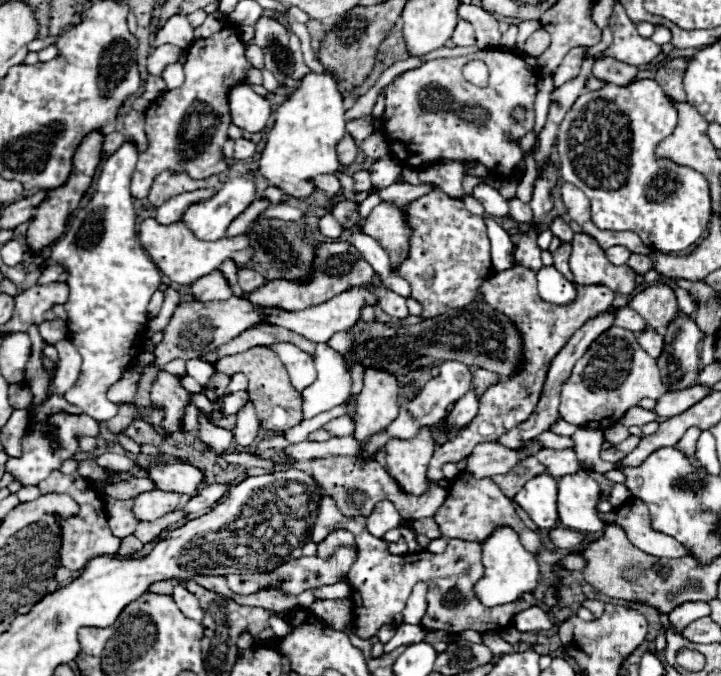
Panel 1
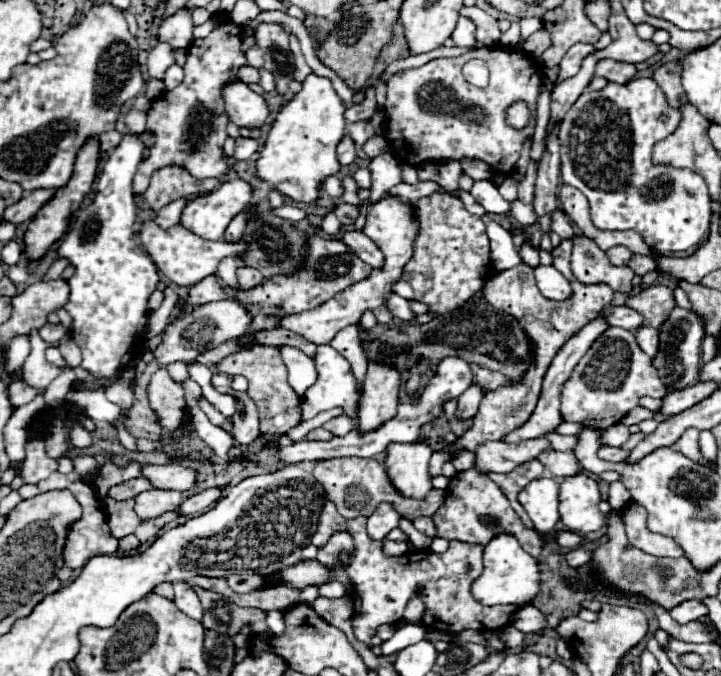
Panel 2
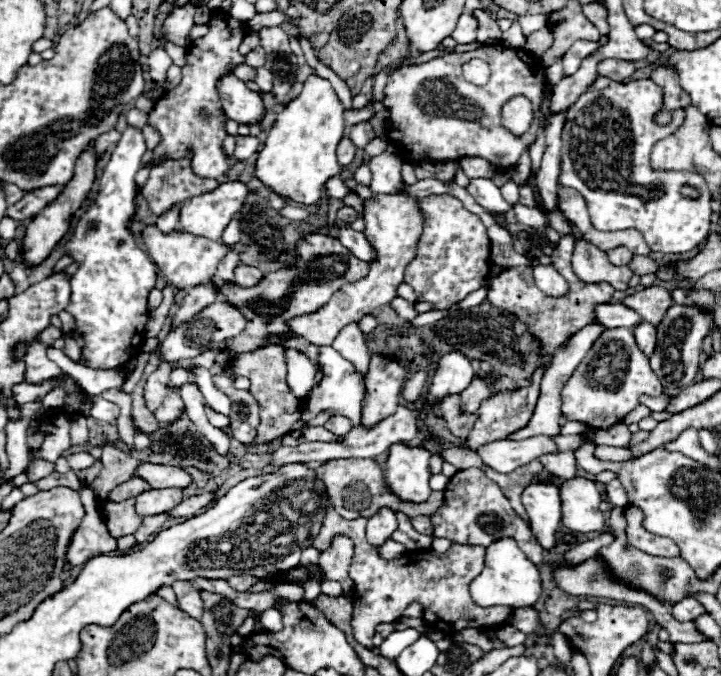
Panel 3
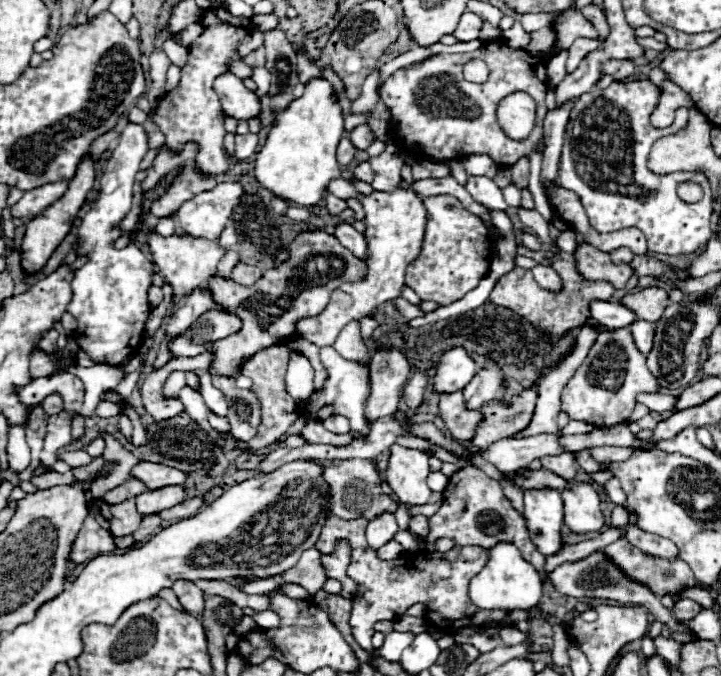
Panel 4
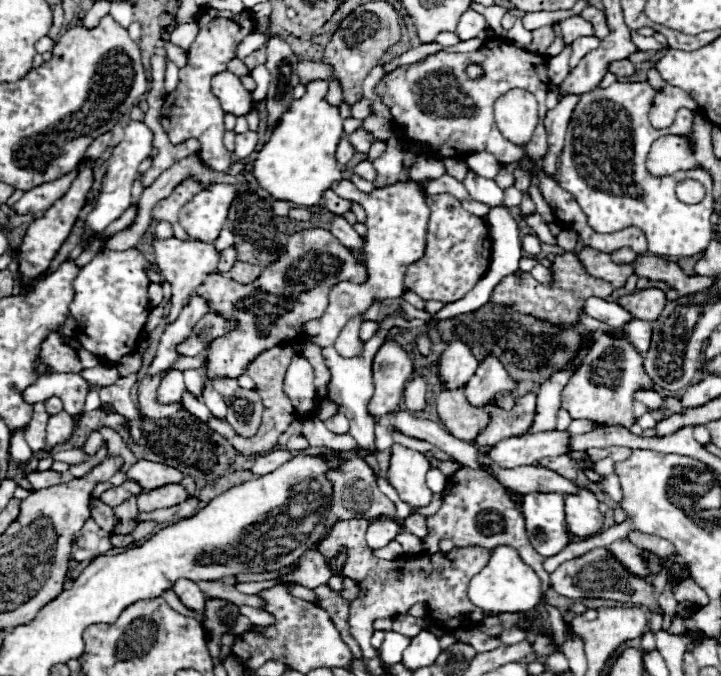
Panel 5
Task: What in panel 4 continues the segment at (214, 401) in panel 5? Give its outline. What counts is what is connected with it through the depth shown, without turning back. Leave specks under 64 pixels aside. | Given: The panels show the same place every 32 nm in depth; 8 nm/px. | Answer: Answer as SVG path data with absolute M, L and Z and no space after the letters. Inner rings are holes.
M208 370L200 372L200 392L202 392L204 402L208 404L208 408L210 408L212 412L226 414L228 404L226 404L226 400L224 400L224 394L220 394L220 392L212 386L212 374L210 374Z

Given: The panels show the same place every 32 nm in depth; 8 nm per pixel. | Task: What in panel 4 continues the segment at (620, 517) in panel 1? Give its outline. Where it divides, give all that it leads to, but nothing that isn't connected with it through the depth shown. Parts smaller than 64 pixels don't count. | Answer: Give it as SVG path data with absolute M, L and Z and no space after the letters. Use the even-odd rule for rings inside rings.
M628 514L630 520L628 520L628 530L626 530L626 538L632 546L636 546L638 550L646 552L646 554L652 554L652 556L660 556L660 558L676 558L678 556L678 548L676 544L672 544L668 538L660 538L656 534L648 534L648 532L642 532L636 524L636 514Z

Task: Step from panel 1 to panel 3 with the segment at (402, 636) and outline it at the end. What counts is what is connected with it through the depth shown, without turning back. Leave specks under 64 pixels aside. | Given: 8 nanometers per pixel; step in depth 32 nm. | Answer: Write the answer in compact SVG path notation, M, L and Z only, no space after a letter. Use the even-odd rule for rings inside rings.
M406 628L406 630L396 630L392 632L382 644L380 644L380 656L386 658L396 658L406 646L410 646L412 642L416 642L422 636L422 632L418 632L416 628Z

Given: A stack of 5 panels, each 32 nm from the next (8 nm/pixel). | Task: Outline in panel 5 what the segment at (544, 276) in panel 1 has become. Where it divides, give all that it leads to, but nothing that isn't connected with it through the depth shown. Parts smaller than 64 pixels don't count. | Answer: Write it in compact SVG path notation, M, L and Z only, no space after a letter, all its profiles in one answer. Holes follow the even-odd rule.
M536 264L536 266L532 268L532 276L534 276L540 284L550 284L550 282L554 280L552 270L550 270L548 266L542 266L542 264Z

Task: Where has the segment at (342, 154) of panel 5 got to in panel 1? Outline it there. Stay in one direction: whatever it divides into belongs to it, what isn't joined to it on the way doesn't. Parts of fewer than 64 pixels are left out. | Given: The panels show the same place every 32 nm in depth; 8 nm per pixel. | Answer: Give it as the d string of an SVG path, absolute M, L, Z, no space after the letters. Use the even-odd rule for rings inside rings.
M346 134L346 136L338 142L336 152L338 152L338 160L340 160L342 166L352 164L354 158L356 158L356 154L358 154L358 144L356 144L356 140L354 140L350 134Z

